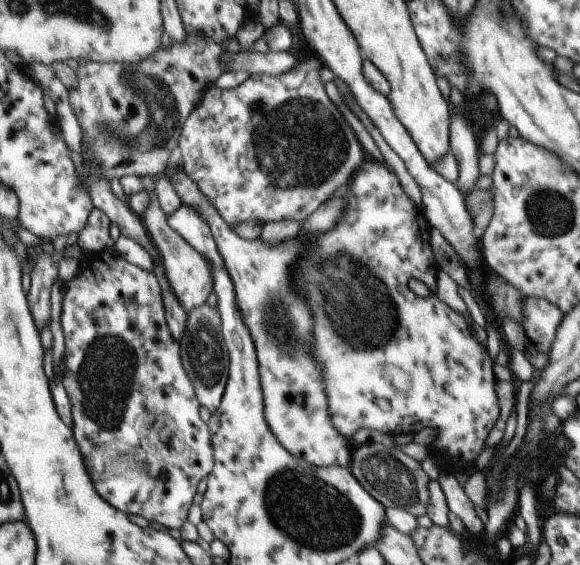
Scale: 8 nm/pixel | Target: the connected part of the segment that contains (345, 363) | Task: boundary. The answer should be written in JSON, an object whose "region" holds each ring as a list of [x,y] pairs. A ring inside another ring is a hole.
{"region":[[[376,160],[364,162],[354,172],[348,185],[350,190],[346,194],[343,219],[332,228],[332,234],[326,231],[326,234],[318,236],[312,250],[302,254],[293,268],[294,280],[298,276],[300,291],[306,296],[307,307],[312,308],[314,316],[313,359],[323,372],[329,419],[347,440],[360,429],[389,436],[414,435],[423,428],[432,429],[437,432],[438,438],[430,444],[434,445],[430,454],[438,463],[439,474],[454,478],[466,472],[470,475],[473,472],[471,465],[485,448],[484,440],[498,418],[493,360],[475,339],[473,321],[452,310],[435,295],[439,267],[428,243],[431,226],[421,210],[402,191],[393,171]],[[410,278],[423,282],[431,293],[426,297],[414,295],[408,289]]]}

